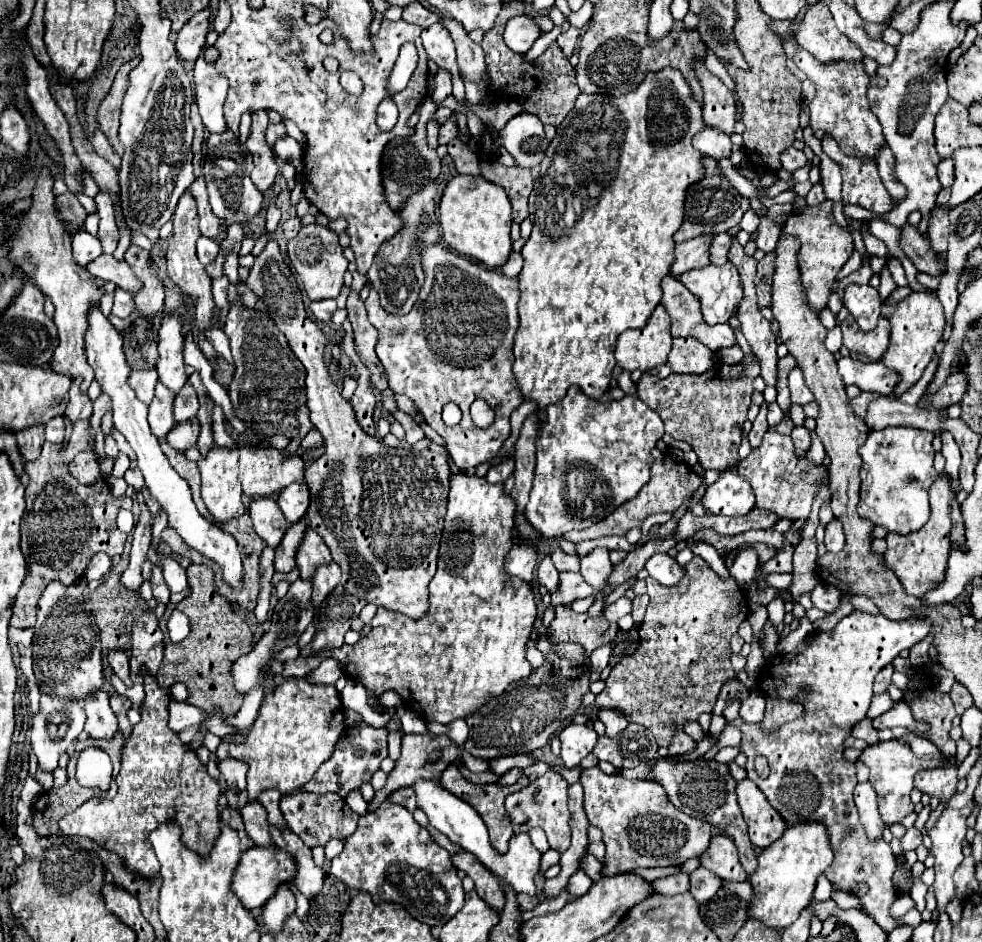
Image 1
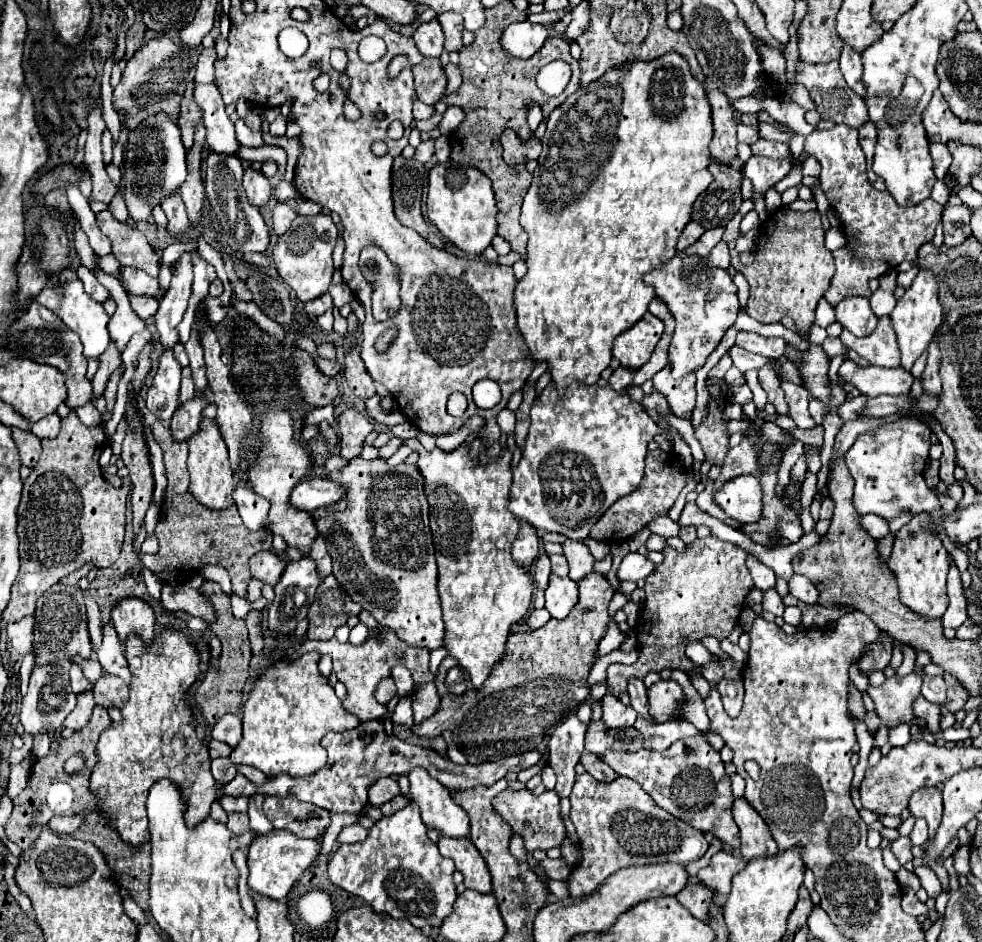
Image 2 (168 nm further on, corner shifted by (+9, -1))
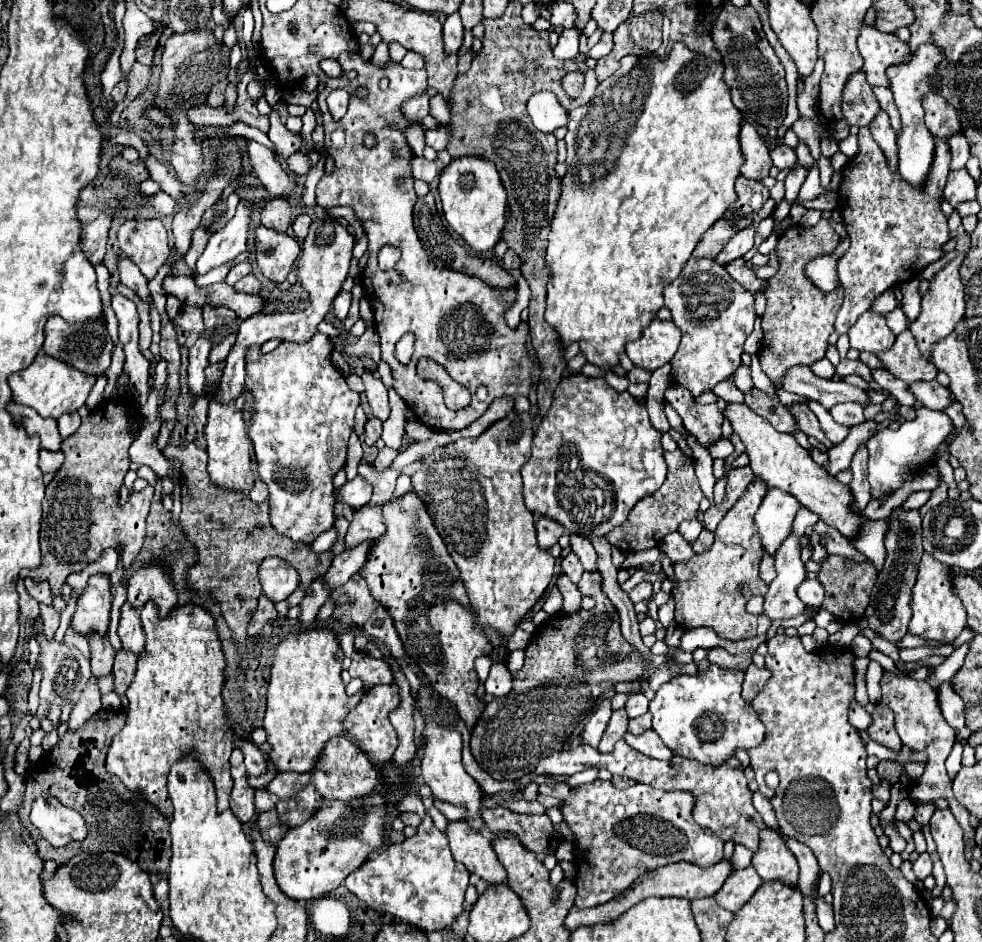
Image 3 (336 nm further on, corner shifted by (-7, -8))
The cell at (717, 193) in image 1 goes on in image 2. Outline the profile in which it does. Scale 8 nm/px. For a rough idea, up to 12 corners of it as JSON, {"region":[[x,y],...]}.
{"region":[[710,164],[714,180],[692,206],[692,222],[726,226],[742,204],[742,174]]}

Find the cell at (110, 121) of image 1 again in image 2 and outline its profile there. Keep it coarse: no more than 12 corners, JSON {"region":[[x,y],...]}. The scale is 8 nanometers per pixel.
{"region":[[146,42],[112,92],[124,128],[178,114],[202,50]]}

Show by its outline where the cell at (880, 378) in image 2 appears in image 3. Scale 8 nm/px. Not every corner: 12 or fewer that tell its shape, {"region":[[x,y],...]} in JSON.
{"region":[[938,381],[910,385],[928,409],[944,411],[954,403],[950,389]]}

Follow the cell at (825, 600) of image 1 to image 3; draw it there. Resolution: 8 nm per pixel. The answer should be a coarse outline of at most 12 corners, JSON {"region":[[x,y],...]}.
{"region":[[806,579],[798,587],[804,605],[820,607],[824,589],[818,579]]}

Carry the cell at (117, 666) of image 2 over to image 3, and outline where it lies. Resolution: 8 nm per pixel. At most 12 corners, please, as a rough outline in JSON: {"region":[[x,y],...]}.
{"region":[[122,605],[118,635],[136,653],[144,647],[144,629],[136,609]]}

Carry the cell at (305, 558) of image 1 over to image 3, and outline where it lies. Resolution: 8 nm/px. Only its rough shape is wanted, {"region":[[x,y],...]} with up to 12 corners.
{"region":[[324,333],[250,347],[272,527],[312,543],[360,395]]}

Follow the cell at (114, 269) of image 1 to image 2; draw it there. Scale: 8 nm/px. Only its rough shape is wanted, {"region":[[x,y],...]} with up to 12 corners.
{"region":[[120,266],[128,294],[158,296],[158,280],[144,270]]}

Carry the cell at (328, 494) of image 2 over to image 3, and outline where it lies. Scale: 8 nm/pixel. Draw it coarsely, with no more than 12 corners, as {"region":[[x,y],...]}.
{"region":[[360,475],[336,491],[336,501],[354,509],[372,497],[372,485]]}

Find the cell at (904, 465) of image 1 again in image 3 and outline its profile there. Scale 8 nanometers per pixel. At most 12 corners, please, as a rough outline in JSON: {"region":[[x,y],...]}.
{"region":[[926,407],[868,439],[872,497],[888,497],[932,463],[950,435]]}

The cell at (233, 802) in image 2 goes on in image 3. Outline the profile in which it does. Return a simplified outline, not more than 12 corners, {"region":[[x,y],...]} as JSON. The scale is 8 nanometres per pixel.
{"region":[[230,757],[234,789],[230,809],[242,823],[254,817],[252,793],[246,783],[244,757]]}

